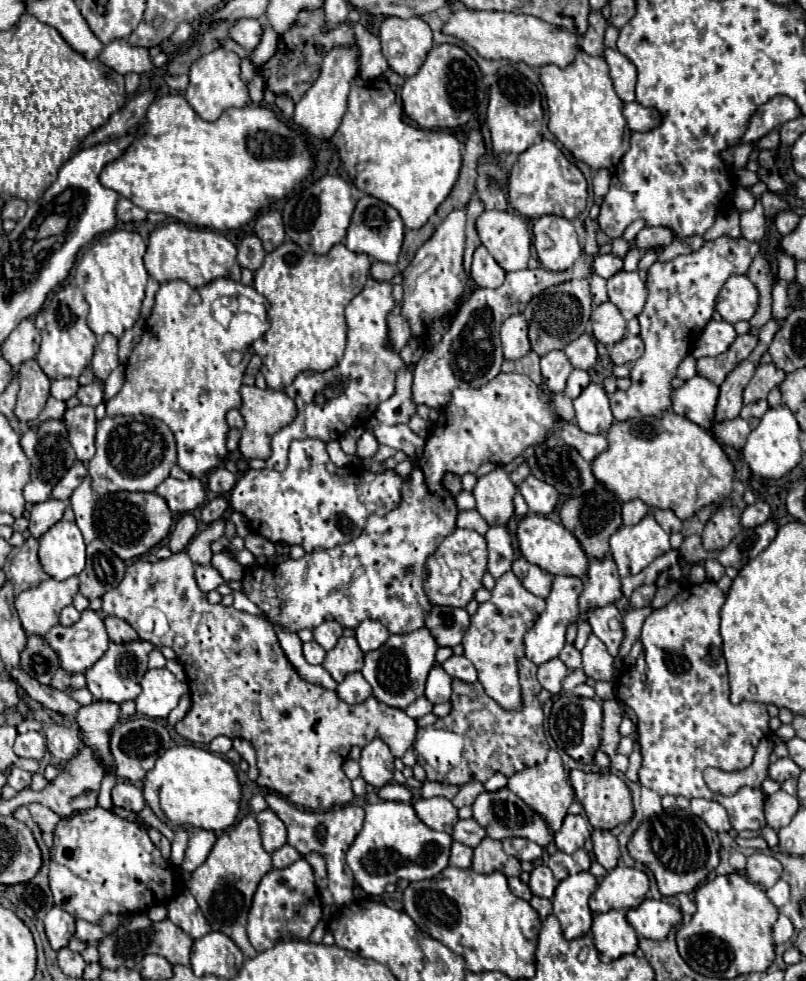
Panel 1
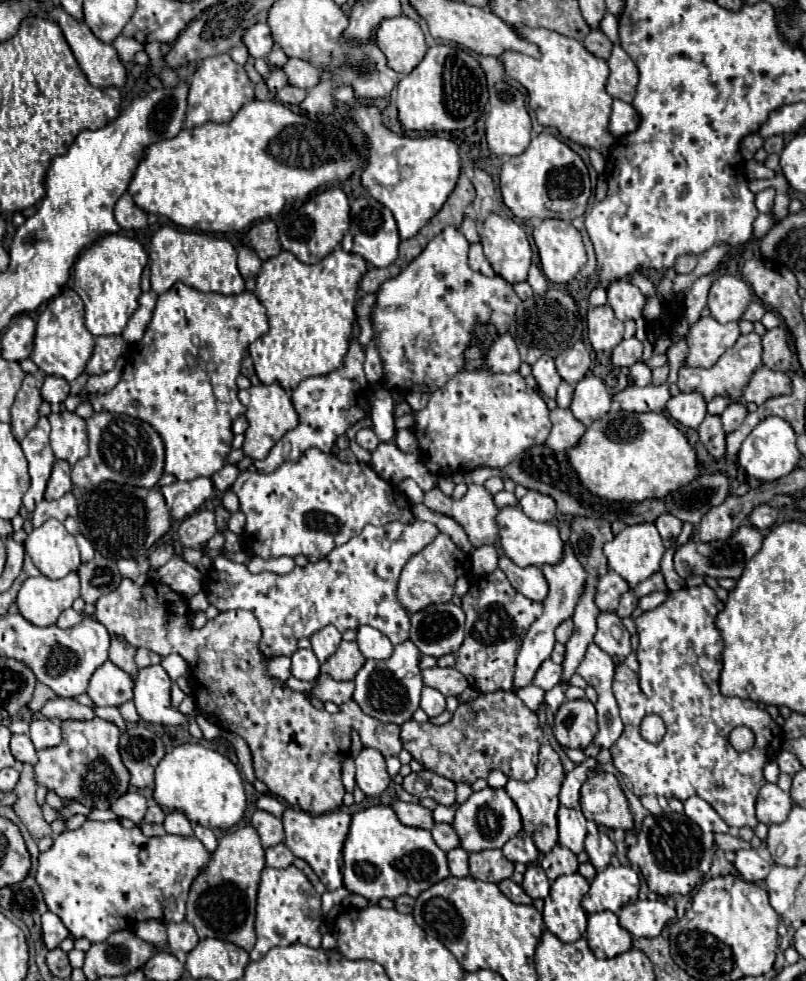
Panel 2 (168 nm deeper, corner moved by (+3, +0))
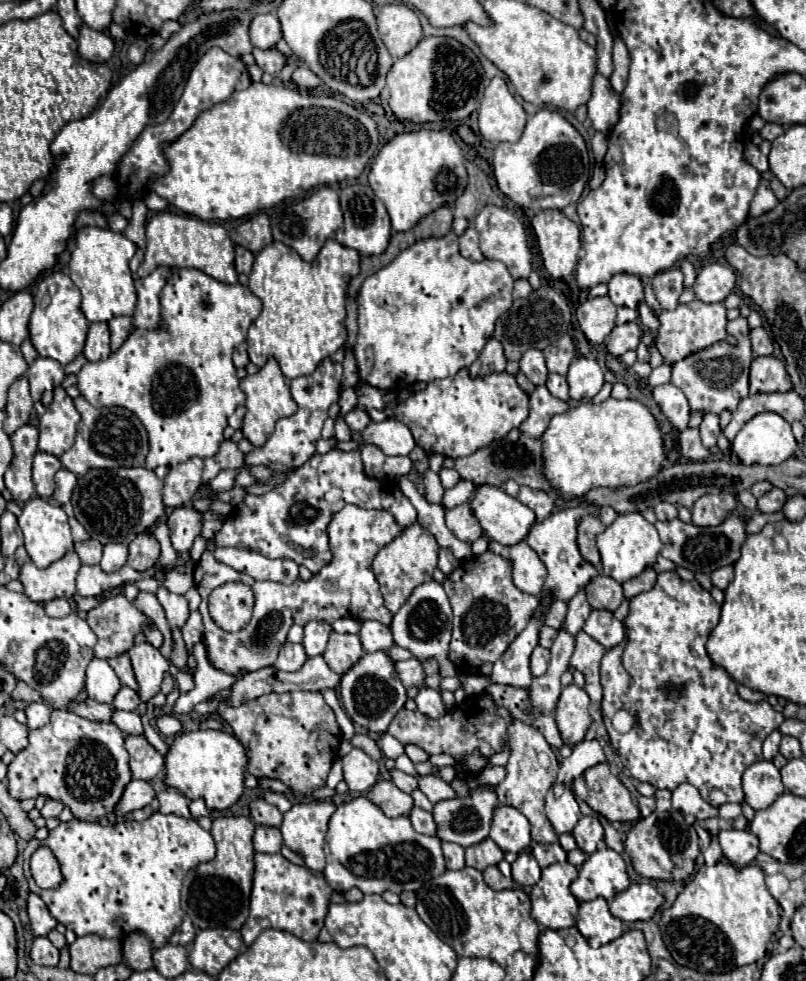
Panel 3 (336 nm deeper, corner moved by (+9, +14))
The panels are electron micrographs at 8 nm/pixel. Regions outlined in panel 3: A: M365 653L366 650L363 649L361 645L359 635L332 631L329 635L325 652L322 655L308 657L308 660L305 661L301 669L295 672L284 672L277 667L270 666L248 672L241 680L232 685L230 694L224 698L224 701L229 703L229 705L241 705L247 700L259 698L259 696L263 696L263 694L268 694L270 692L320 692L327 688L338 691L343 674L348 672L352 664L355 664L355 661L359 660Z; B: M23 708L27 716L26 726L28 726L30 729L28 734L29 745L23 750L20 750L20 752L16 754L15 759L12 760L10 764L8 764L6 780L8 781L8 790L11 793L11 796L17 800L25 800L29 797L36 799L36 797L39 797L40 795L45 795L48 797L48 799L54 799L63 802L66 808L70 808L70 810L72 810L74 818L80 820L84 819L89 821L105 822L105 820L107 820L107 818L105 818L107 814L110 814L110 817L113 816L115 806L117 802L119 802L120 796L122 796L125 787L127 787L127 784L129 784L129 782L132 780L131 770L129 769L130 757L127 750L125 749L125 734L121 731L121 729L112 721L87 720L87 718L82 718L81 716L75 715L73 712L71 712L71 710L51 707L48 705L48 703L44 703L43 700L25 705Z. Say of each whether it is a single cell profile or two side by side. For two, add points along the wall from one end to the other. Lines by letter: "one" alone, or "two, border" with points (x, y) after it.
A: two, border (322, 654), (324, 661), (341, 676)
B: two, border (51, 707), (48, 720), (41, 727), (30, 730)

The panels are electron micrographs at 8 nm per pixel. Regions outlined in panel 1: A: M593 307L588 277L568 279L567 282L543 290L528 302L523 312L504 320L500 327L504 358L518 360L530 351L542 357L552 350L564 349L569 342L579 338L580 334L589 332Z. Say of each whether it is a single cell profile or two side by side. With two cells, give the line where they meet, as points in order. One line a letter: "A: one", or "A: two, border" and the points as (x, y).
A: two, border (523, 312), (527, 322), (527, 335), (531, 350)

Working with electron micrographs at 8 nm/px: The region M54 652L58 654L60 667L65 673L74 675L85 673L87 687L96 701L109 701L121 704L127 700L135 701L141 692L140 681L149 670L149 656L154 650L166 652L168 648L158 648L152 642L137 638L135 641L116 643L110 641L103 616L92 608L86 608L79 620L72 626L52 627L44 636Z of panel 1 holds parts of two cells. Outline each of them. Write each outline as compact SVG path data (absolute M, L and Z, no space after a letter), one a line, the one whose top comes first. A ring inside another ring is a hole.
M89 607L81 613L75 624L67 627L56 624L44 637L45 641L48 641L48 645L58 654L61 669L71 675L85 673L100 657L103 657L104 652L108 650L109 642L111 642L102 614Z
M137 638L135 641L123 643L109 642L108 650L104 652L94 665L85 672L87 687L96 701L109 701L121 704L127 700L135 701L141 692L140 681L149 670L149 656L154 650L166 652L168 648L158 648L152 642Z

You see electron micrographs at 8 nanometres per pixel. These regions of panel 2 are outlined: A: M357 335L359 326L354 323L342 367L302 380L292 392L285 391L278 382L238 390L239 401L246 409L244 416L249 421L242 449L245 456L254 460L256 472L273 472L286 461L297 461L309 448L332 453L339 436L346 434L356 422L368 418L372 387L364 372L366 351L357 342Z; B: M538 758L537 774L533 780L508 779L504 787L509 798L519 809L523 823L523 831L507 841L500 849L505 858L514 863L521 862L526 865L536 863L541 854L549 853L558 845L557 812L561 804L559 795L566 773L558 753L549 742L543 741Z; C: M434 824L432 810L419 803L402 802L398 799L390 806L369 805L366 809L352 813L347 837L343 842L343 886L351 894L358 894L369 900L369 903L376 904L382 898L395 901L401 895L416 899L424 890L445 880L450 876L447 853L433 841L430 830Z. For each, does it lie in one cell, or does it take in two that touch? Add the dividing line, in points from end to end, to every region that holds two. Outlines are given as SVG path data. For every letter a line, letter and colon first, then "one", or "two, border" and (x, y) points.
A: two, border (289, 392), (298, 423), (289, 429), (263, 458), (254, 461)
B: two, border (522, 832), (524, 831), (532, 839), (534, 845), (541, 853)
C: two, border (390, 806), (402, 823), (429, 831)

